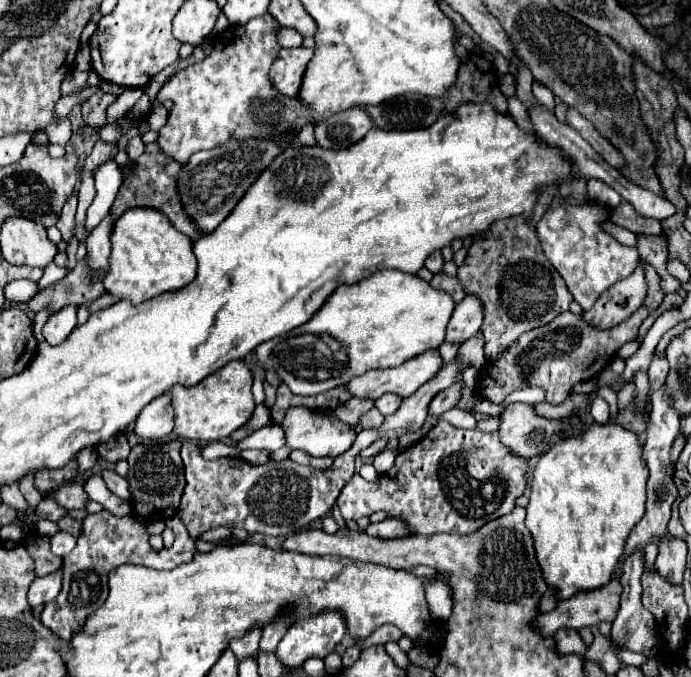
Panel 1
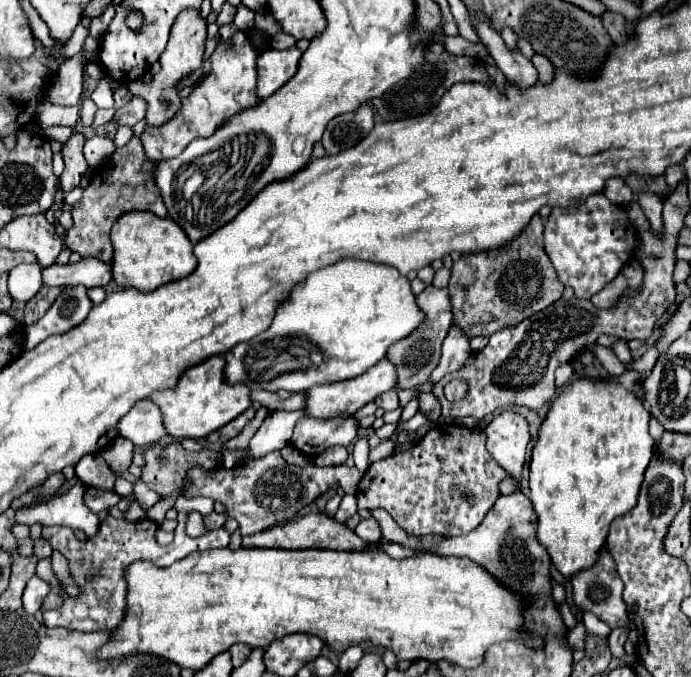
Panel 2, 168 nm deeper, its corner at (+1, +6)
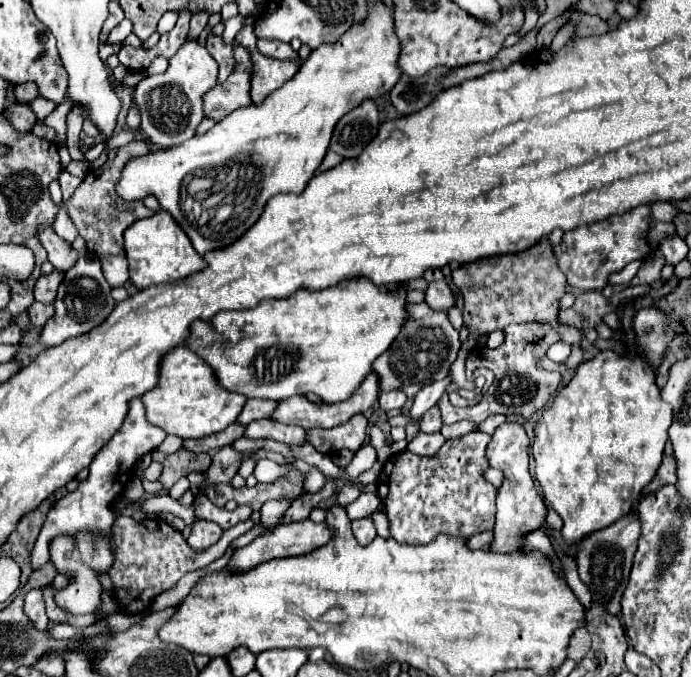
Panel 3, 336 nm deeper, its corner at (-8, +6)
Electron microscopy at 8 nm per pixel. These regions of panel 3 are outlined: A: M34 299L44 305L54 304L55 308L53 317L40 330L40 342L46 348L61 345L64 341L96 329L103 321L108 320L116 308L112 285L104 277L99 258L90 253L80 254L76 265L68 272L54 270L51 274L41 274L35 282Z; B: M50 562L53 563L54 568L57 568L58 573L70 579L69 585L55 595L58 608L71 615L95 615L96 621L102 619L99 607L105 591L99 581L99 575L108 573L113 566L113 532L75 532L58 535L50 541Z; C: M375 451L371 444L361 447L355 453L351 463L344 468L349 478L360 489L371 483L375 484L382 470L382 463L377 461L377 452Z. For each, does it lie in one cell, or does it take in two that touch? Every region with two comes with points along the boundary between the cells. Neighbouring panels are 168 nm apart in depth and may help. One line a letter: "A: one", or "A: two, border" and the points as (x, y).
A: two, border (64, 273), (55, 293), (54, 303)
B: one
C: two, border (376, 460), (357, 477), (358, 484)

